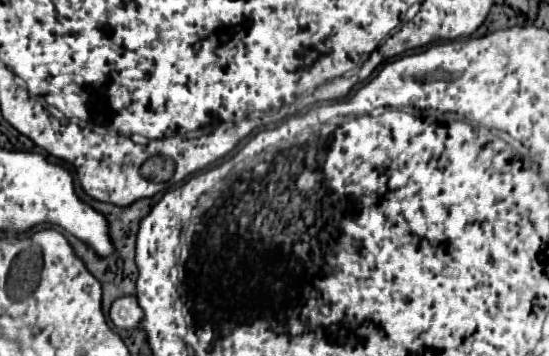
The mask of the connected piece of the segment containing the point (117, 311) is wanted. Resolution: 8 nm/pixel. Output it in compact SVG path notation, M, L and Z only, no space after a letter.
M127 295L125 299L117 299L117 303L111 305L109 317L119 329L137 329L143 321L143 311L135 295Z

